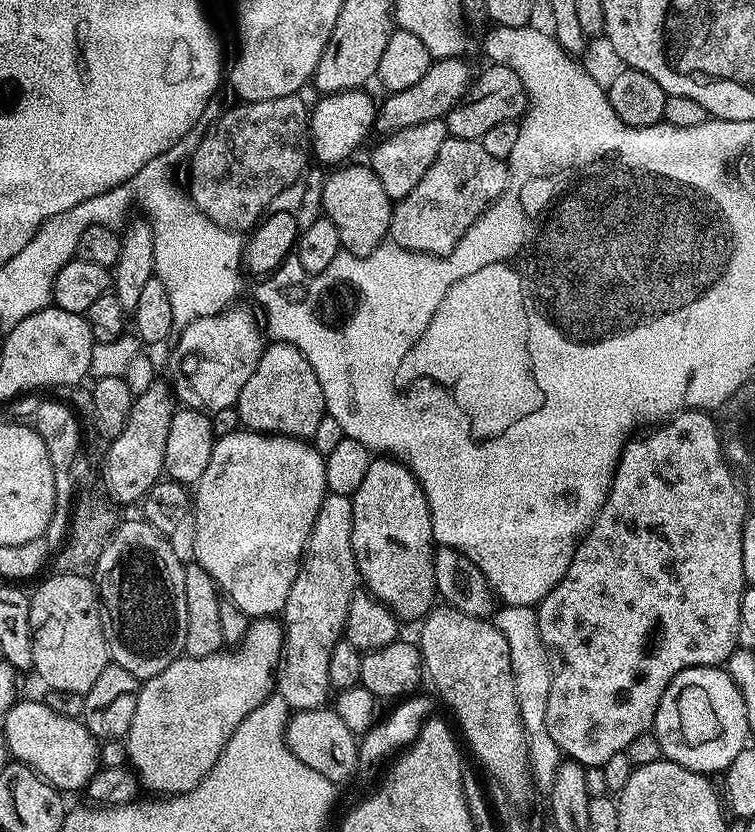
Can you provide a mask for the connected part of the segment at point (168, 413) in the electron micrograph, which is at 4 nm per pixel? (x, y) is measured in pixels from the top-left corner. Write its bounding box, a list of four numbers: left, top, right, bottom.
[104,382,178,505]

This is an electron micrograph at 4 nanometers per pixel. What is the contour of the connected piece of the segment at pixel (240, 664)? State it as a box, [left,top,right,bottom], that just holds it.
[126,618,284,798]

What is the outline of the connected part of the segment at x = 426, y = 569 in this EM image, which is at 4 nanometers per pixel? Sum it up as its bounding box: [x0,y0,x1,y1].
[351,458,438,621]

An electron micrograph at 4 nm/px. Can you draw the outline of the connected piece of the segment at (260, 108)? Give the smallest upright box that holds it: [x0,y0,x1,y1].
[186,94,310,233]

